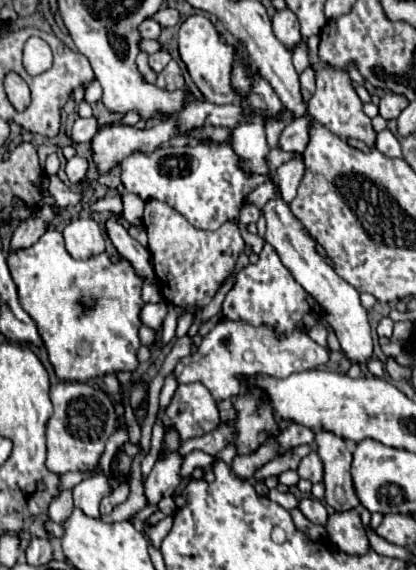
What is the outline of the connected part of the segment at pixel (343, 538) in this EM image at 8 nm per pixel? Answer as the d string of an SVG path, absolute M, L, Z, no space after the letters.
M358 510L332 512L326 522L326 532L330 540L346 554L364 554L370 548Z

